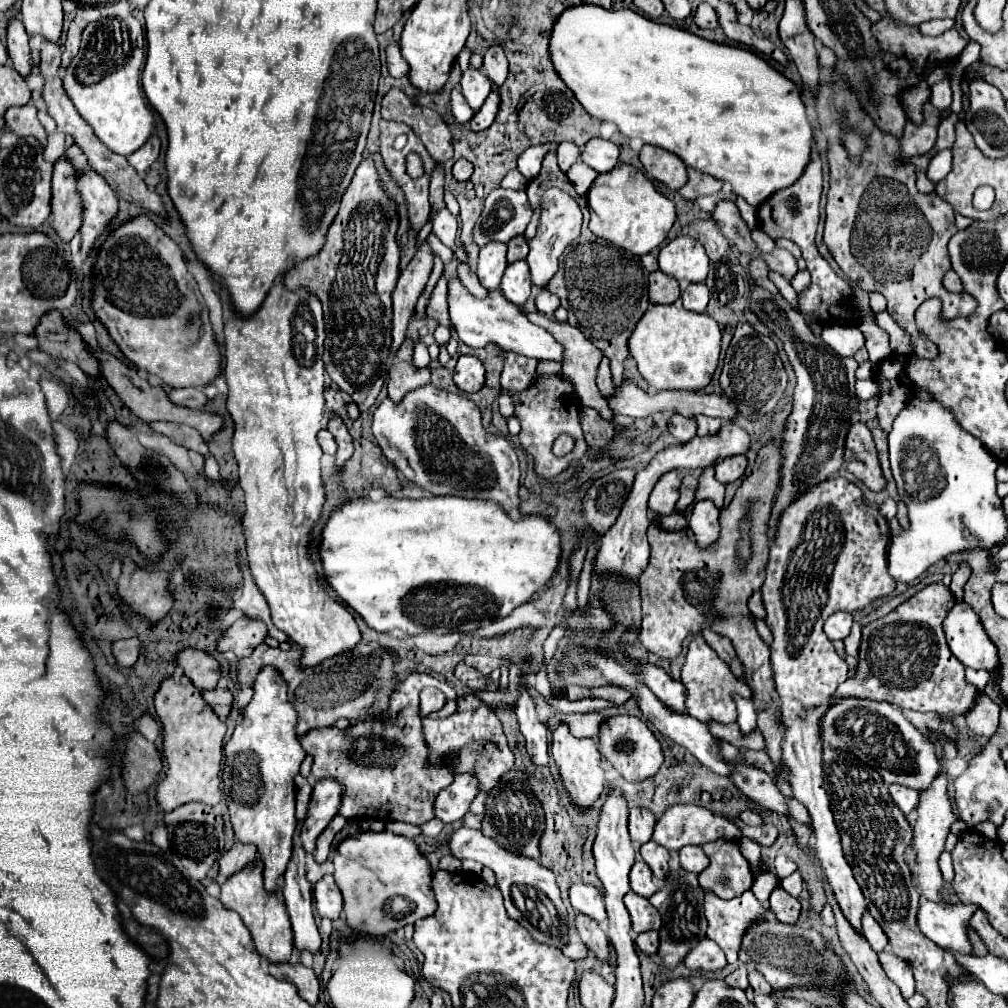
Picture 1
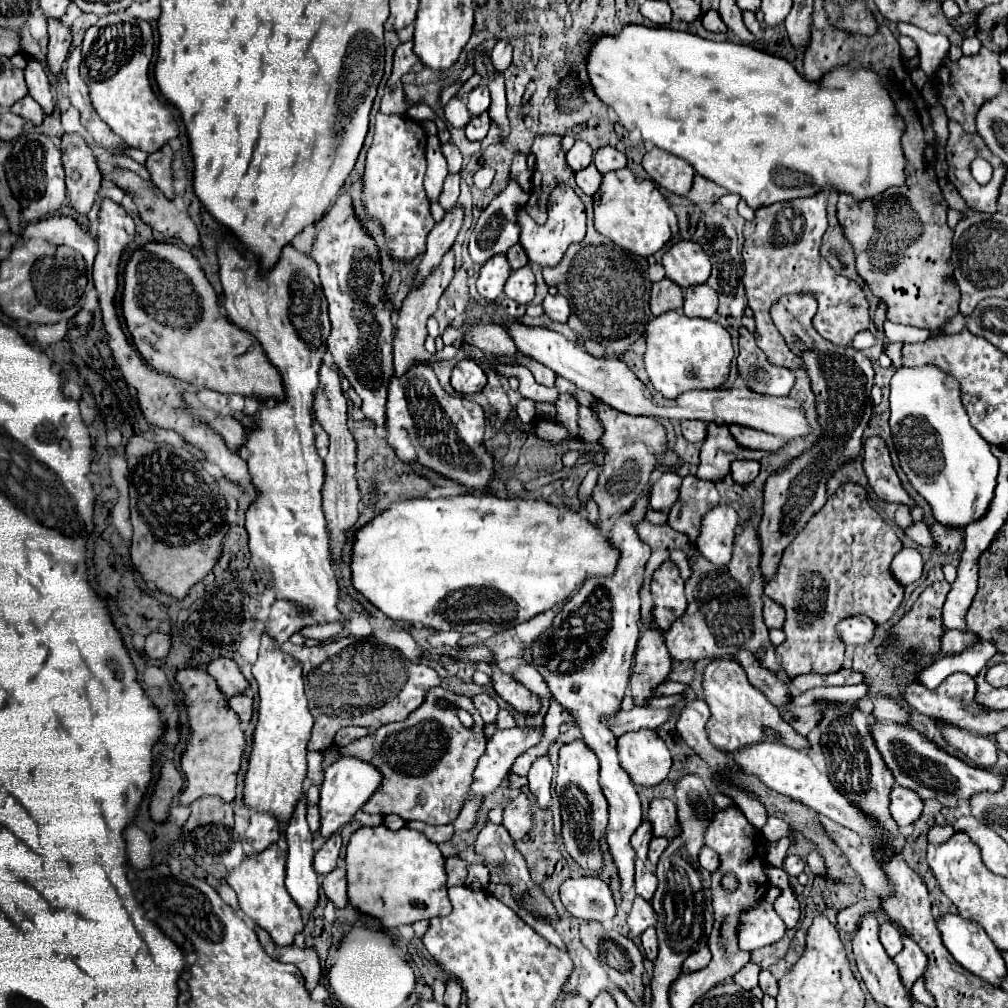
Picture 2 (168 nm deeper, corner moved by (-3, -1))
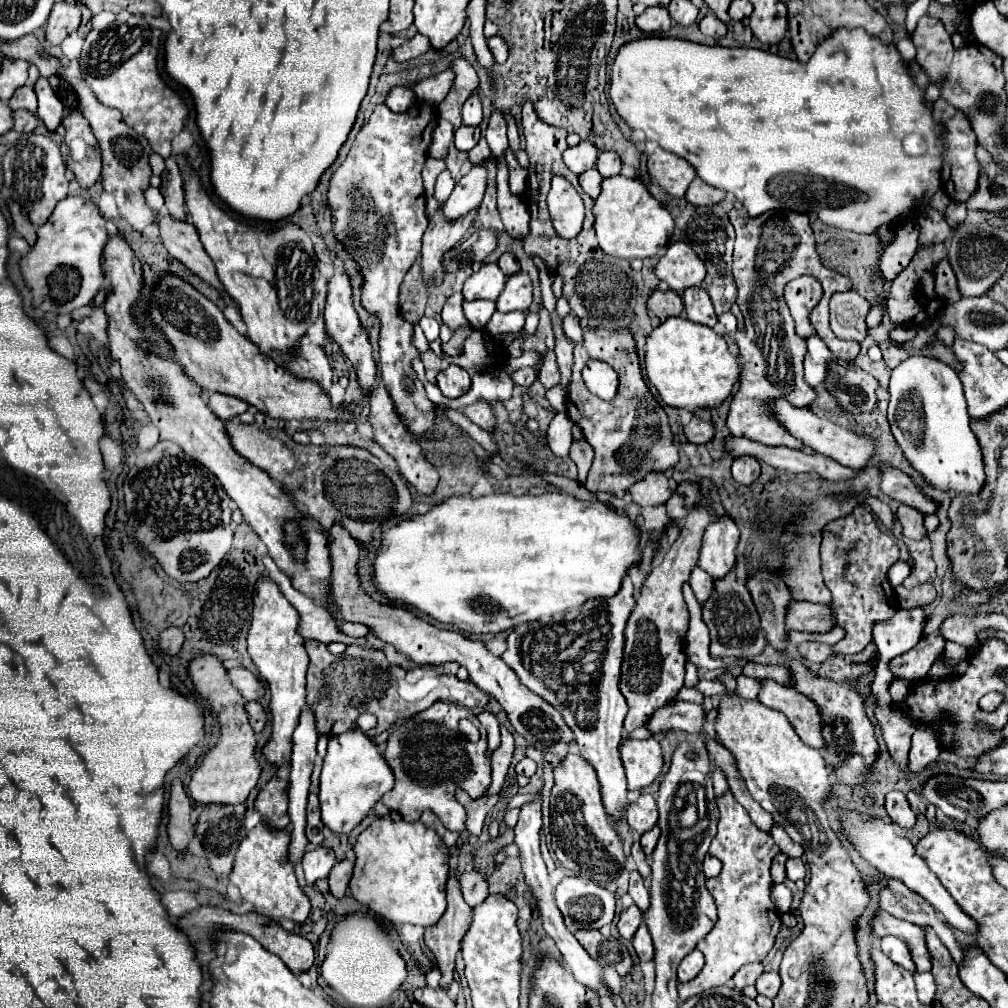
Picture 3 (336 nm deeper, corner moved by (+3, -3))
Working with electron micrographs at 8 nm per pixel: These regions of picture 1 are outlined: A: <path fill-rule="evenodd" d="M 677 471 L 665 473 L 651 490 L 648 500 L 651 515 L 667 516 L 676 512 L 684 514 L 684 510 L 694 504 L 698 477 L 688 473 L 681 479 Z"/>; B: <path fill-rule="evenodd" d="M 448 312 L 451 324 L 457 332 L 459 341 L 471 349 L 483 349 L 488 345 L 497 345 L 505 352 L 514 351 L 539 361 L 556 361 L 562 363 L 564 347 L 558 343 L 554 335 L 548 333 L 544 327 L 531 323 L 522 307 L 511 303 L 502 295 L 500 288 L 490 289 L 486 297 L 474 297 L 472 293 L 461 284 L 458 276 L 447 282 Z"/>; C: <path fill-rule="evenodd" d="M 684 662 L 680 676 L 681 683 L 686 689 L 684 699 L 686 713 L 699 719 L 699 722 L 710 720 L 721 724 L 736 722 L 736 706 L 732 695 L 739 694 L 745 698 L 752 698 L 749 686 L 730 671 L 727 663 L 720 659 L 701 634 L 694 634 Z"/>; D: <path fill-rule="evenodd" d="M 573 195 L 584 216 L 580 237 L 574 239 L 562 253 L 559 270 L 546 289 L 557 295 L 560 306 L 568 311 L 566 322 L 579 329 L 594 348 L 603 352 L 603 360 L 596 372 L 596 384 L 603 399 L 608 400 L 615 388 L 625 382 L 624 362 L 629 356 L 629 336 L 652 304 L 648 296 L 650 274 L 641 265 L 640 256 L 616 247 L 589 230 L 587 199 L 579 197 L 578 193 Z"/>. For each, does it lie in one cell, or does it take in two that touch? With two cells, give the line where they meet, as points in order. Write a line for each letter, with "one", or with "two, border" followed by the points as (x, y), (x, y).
A: two, border (682, 479), (679, 486), (679, 496), (675, 505), (676, 511)
B: one
C: one
D: two, border (603, 356), (607, 358), (611, 379), (616, 387)

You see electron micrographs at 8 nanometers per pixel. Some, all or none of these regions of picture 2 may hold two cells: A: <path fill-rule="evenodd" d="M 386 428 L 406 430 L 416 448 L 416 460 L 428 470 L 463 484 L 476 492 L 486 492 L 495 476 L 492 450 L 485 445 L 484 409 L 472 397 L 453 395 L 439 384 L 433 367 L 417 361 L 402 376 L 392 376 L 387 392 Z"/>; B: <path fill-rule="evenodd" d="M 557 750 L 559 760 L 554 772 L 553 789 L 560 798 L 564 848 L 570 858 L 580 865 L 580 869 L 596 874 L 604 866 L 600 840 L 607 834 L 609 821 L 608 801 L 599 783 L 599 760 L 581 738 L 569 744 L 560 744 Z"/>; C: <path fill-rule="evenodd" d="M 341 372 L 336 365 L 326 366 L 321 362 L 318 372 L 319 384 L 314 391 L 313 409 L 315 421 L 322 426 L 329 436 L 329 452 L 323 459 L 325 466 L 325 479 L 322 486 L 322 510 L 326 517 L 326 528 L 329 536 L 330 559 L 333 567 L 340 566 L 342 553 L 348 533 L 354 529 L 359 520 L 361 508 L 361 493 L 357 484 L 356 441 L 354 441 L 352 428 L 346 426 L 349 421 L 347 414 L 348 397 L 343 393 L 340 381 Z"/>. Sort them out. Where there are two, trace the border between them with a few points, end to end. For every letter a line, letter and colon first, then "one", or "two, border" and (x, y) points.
A: one
B: one
C: one

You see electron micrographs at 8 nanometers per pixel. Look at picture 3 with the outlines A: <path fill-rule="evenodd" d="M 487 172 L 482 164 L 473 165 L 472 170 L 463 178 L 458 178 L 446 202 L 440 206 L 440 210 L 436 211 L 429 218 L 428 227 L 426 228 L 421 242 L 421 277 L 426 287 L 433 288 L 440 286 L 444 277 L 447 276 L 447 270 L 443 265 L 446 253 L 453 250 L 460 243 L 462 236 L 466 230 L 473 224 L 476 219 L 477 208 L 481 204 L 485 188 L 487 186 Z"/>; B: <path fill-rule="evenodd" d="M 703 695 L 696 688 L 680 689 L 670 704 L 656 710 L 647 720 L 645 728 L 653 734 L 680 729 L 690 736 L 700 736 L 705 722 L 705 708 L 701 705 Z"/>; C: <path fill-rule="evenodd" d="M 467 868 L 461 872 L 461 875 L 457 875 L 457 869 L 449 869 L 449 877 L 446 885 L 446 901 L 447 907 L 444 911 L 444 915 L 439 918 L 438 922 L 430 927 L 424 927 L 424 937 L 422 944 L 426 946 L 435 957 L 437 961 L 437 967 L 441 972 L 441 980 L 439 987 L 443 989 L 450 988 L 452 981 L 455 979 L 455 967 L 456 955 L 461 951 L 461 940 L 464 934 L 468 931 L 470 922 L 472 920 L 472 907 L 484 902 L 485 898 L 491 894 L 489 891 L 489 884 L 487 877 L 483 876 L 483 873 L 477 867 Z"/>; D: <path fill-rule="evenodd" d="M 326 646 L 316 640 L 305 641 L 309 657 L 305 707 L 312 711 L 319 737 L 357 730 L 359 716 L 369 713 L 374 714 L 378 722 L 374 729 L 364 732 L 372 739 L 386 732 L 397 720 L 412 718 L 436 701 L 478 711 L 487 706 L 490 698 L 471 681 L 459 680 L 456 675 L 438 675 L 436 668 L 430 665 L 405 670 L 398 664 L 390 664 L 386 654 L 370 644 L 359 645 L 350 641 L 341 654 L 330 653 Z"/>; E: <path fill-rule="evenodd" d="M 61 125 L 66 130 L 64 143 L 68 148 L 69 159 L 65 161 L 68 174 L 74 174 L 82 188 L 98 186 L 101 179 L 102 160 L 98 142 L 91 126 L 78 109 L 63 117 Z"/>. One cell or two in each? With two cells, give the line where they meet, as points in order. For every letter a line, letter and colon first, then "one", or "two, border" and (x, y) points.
A: two, border (440, 209), (441, 214), (447, 220), (454, 220), (473, 208), (476, 209)
B: two, border (673, 701), (683, 700), (700, 704)
C: two, border (458, 876), (462, 897), (471, 907)
D: one
E: one

